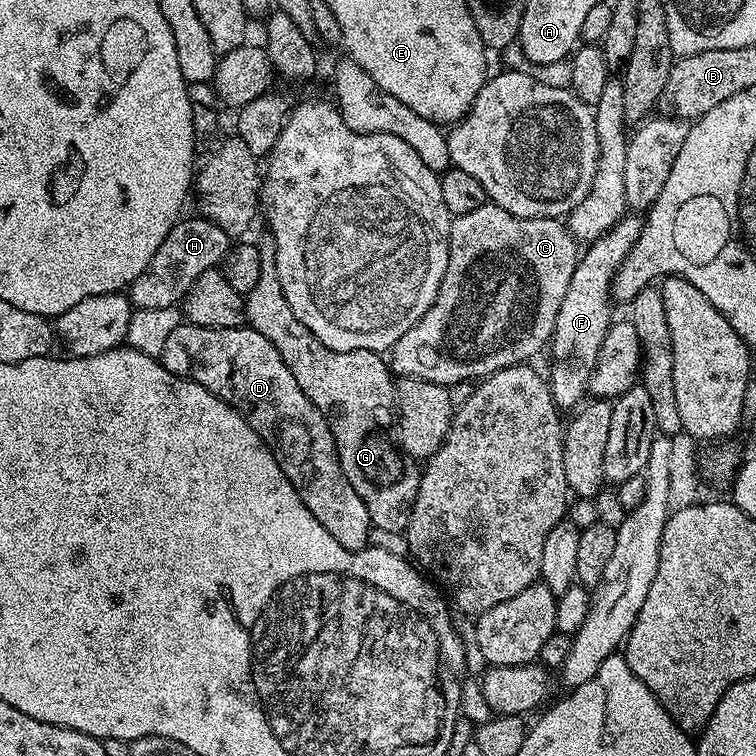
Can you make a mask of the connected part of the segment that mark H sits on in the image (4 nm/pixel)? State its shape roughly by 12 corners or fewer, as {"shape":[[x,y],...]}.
{"shape":[[181,218],[127,289],[133,309],[177,307],[230,239]]}

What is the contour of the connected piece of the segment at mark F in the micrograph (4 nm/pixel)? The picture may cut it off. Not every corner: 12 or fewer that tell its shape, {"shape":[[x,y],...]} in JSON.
{"shape":[[644,222],[579,257],[550,341],[557,409],[585,399],[614,323],[612,280]]}

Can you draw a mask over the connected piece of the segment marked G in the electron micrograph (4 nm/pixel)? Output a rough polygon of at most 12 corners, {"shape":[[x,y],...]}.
{"shape":[[276,249],[247,327],[324,409],[373,529],[403,533],[421,465],[394,439],[389,361],[322,346],[290,310]]}

